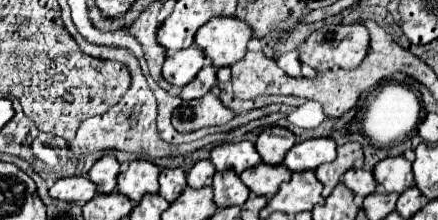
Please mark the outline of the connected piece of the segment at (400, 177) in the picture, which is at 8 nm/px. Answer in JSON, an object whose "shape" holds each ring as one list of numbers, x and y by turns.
{"shape":[[399,155,399,157,385,157,383,161,379,161,373,169,373,175,377,179,377,183,385,189,385,191,395,191,395,193,403,193,405,189,415,185,413,179,413,171,411,171,411,163]]}

